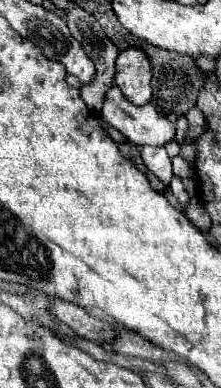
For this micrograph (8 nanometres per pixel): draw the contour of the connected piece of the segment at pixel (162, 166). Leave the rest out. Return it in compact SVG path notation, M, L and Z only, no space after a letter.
M145 146L141 150L141 158L145 162L145 166L163 182L169 184L173 178L171 172L171 158L167 156L165 148L153 148L153 146Z

